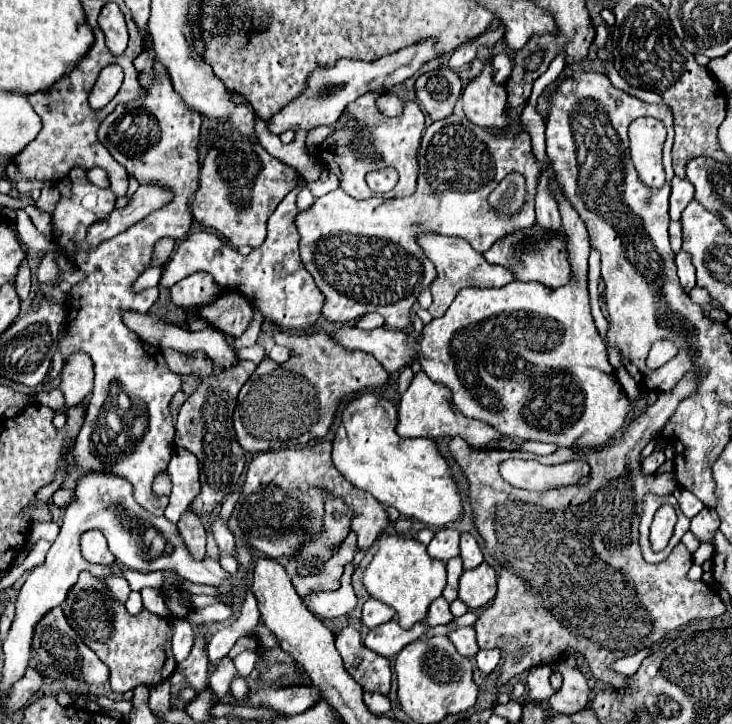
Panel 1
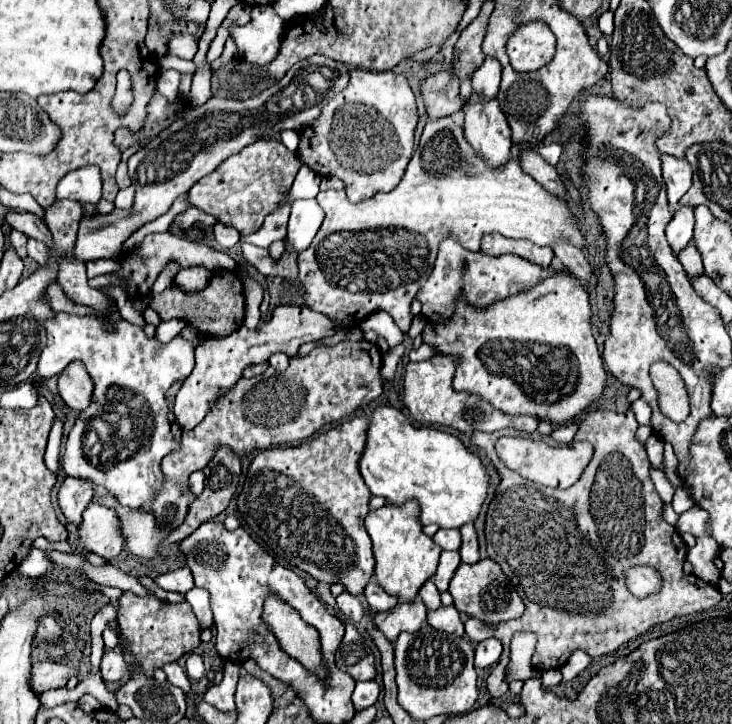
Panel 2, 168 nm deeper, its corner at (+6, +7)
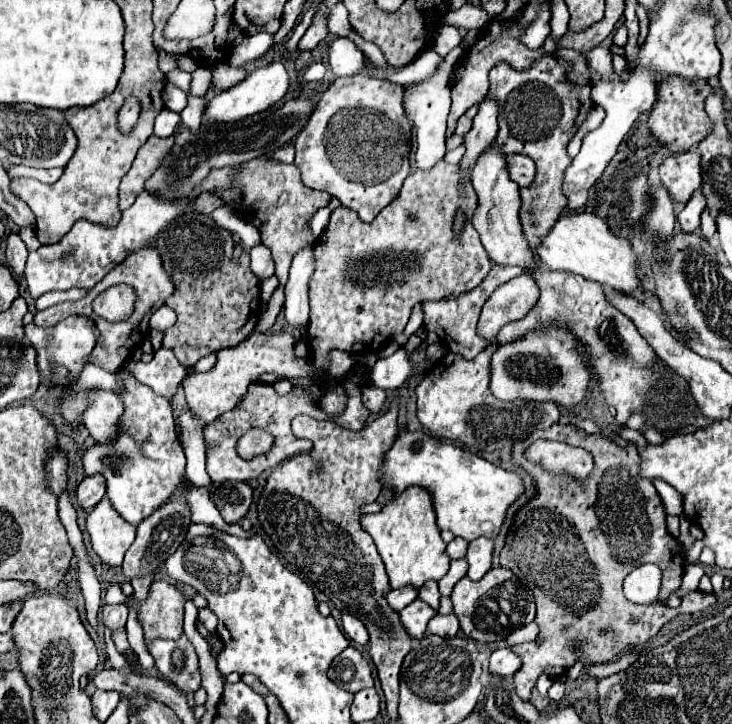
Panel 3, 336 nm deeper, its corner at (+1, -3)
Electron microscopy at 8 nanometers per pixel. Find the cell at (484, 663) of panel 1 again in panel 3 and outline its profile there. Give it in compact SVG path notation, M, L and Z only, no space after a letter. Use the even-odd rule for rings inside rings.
M498 648L490 656L488 670L498 676L514 676L522 666L522 660L518 654L514 654L510 648Z

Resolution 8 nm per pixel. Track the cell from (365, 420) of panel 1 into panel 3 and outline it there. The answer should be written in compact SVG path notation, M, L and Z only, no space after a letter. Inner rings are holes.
M400 432L392 450L386 452L382 466L382 484L396 494L408 486L422 486L434 498L438 516L438 528L450 530L464 540L476 540L480 536L496 538L508 508L524 494L522 480L516 472L494 466L492 462L464 452L452 444L428 438L424 432ZM422 442L422 448L418 444Z

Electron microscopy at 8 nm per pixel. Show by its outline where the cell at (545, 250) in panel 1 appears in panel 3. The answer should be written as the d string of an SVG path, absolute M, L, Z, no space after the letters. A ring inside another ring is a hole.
M494 146L494 150L485 150L482 156L478 158L474 166L471 182L478 196L478 208L472 216L472 224L480 234L480 240L494 264L502 266L528 266L538 262L532 258L528 242L522 234L520 226L520 194L518 194L518 184L514 184L506 170L504 170L504 154Z

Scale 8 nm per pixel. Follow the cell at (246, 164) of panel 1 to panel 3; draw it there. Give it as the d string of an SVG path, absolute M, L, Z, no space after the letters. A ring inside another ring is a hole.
M256 158L250 160L250 164L242 164L242 186L238 186L238 190L228 190L226 194L218 194L220 198L228 200L230 206L234 210L240 212L240 216L248 222L252 222L262 236L262 244L266 244L272 250L272 258L275 263L275 275L280 278L280 286L276 288L276 292L272 294L266 312L262 314L256 330L258 332L268 332L274 322L278 312L284 306L284 284L288 280L288 272L296 252L300 252L302 248L310 246L312 234L308 228L308 220L324 206L330 204L330 194L328 192L314 192L314 190L306 190L306 186L302 186L298 168L294 164L286 166L282 162L270 162L270 158Z

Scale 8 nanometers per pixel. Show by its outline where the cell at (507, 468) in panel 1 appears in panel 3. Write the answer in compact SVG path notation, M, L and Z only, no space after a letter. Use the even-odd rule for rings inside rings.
M548 440L534 442L528 448L526 458L542 464L546 470L566 472L580 480L584 480L594 466L594 460L590 458L590 454L586 450L574 448L574 446L568 446L562 442L548 442Z

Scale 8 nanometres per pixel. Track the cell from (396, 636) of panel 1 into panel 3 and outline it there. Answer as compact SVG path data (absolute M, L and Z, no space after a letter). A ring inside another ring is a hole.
M416 598L412 604L408 604L402 612L400 612L400 618L402 618L402 624L406 626L406 630L414 636L414 638L422 638L430 618L436 616L436 610L432 610L424 600Z

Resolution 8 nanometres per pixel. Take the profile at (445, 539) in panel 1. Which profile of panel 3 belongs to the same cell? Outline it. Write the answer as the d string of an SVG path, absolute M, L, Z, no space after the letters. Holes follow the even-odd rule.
M454 538L450 544L448 544L448 556L450 558L464 558L466 556L466 550L468 550L468 542L464 538Z

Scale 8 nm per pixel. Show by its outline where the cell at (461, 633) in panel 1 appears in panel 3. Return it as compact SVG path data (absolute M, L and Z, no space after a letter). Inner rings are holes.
M436 614L432 618L432 622L428 622L428 632L436 634L436 636L456 636L460 630L460 624L458 624L458 618L454 614L448 614L448 616L442 616L442 614Z

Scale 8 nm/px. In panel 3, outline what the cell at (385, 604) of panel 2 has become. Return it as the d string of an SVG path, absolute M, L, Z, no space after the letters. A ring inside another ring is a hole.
M404 586L404 588L392 590L392 592L386 596L386 600L388 600L388 604L390 604L396 612L400 612L400 610L406 608L416 596L418 596L418 590L416 590L414 586Z

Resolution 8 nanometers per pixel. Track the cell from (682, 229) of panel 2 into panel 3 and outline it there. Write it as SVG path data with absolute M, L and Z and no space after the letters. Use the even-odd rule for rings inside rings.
M696 190L692 194L692 198L688 200L688 204L684 206L684 210L678 212L678 222L680 222L680 228L690 232L690 230L696 230L700 226L700 214L702 210L706 208L706 198L702 194L702 190Z

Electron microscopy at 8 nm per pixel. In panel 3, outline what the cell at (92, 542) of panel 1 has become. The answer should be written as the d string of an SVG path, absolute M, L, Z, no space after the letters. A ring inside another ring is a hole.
M102 498L86 518L86 530L92 538L94 552L102 558L104 564L120 566L126 550L134 542L136 528L128 524L110 504L108 498Z

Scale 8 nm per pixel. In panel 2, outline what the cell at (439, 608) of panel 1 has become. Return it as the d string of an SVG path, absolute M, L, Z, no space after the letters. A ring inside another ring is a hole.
M427 580L421 590L419 590L419 598L423 600L423 604L427 606L427 610L437 610L441 606L441 600L439 600L439 590L435 588L433 580Z

